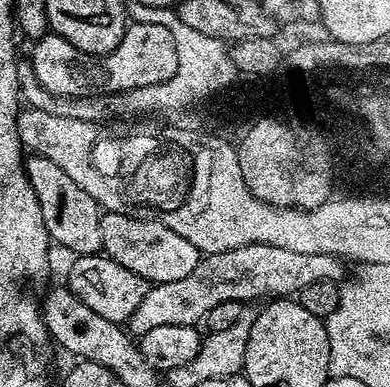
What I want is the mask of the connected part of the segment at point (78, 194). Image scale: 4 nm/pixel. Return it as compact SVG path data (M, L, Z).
M41 157L45 159L28 160L27 170L31 186L34 187L35 197L38 198L38 203L42 207L43 221L46 223L46 232L50 240L54 244L57 243L61 247L66 247L67 250L73 251L77 255L92 255L102 250L102 239L100 231L100 221L103 216L102 204L97 203L88 193L88 190L83 186L80 187L71 176L65 175L65 171L56 163L56 158Z

